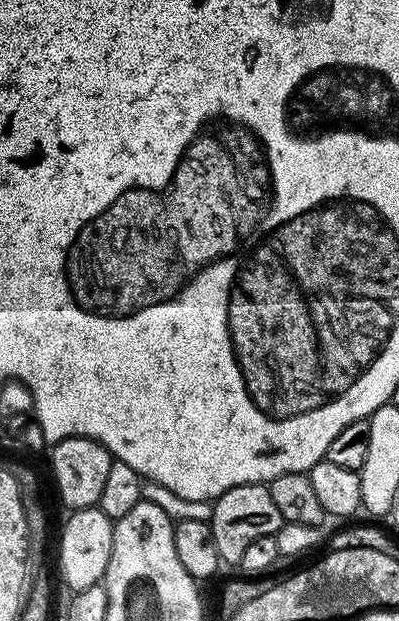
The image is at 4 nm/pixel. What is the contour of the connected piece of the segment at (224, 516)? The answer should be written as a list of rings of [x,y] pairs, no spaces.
[[[241,484],[232,486],[218,499],[213,501],[208,521],[212,530],[212,542],[216,542],[218,559],[223,565],[236,566],[246,547],[256,538],[274,536],[284,523],[276,502],[272,502],[272,494],[266,484]]]

